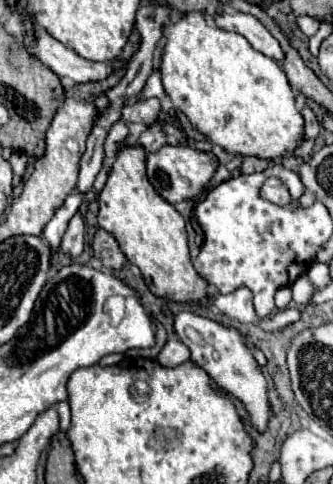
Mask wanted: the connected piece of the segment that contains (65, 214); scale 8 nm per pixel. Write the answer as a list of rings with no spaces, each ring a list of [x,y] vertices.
[[[74,191],[72,195],[68,195],[68,199],[64,201],[64,205],[54,213],[54,217],[44,225],[42,235],[46,237],[46,241],[48,241],[48,245],[50,245],[52,251],[58,251],[60,239],[62,239],[66,227],[68,227],[68,221],[78,211],[78,207],[82,205],[82,201],[84,201],[84,195],[78,193],[78,191]]]

